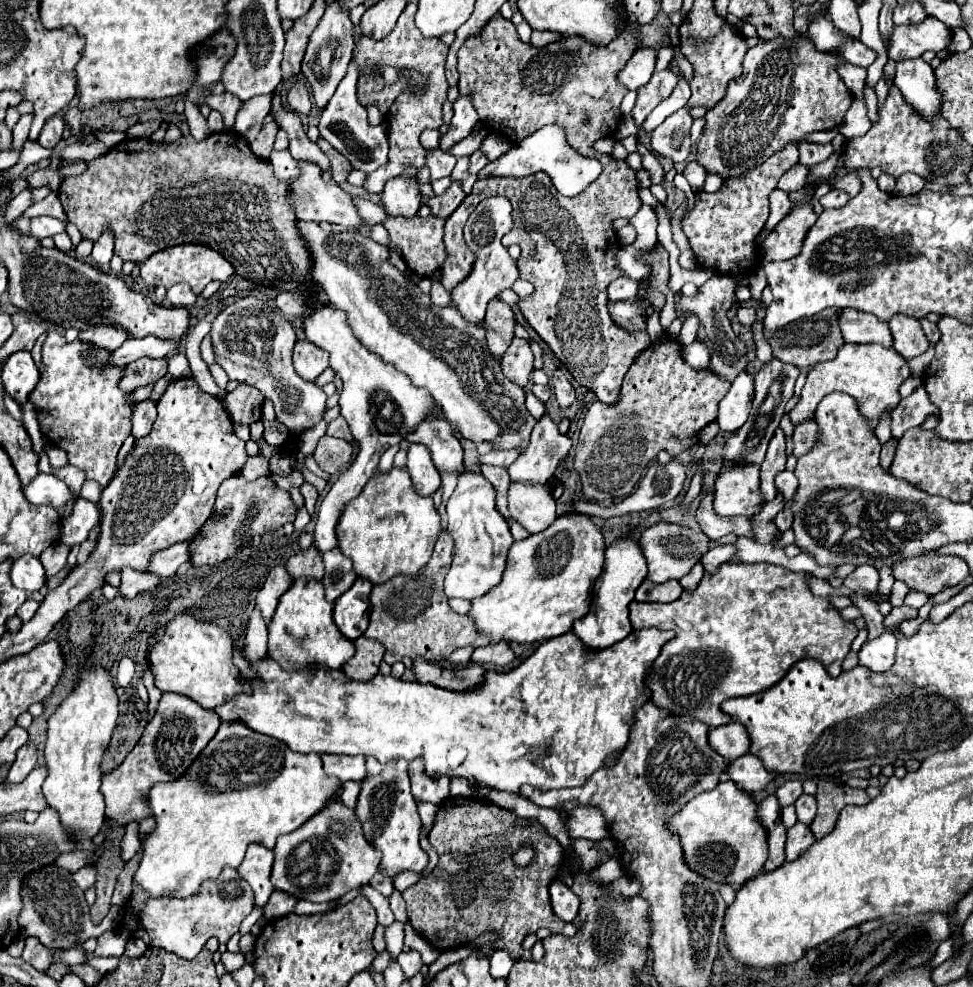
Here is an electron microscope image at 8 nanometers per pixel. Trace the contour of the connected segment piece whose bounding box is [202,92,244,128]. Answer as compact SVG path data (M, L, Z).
M222 92L220 96L212 96L210 94L210 96L202 98L202 102L206 102L210 108L214 108L214 110L218 110L222 114L226 128L232 128L234 126L236 114L238 114L238 110L244 104L240 98L234 98L230 92Z

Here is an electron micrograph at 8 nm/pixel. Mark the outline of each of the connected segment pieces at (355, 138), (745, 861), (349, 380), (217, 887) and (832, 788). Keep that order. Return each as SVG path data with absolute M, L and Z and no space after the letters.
M350 64L346 76L338 84L334 96L330 98L330 102L326 104L326 108L320 116L318 130L320 130L320 136L324 140L328 140L338 152L342 152L356 170L370 174L370 172L378 170L380 166L388 164L388 138L386 138L386 130L382 126L368 124L366 108L356 100L356 82L358 82L358 72L356 72L354 64Z
M720 782L714 790L692 798L674 818L670 830L680 836L686 864L702 876L718 884L744 884L744 880L760 874L768 846L766 828L758 818L758 804L734 782Z
M322 304L320 308L312 310L312 314L308 314L304 318L304 334L316 346L328 350L330 368L336 374L340 374L340 378L342 378L344 390L342 390L340 402L338 402L340 414L346 418L350 432L360 446L360 452L358 452L354 464L344 474L340 474L340 478L332 484L330 492L326 494L326 498L320 504L318 522L316 522L316 530L314 530L314 546L318 548L318 552L324 554L324 552L336 548L336 544L338 544L336 542L336 524L338 524L342 510L352 498L356 498L362 492L362 488L374 474L380 456L386 452L386 448L400 444L400 440L404 440L418 424L426 422L426 418L438 416L438 418L446 420L446 416L442 414L442 410L438 408L434 398L430 398L428 390L416 388L406 378L406 374L396 370L396 366L382 362L382 358L378 358L378 354L366 350L366 346L362 346L362 342L358 342L358 338L350 330L350 326L346 322L346 314L342 314L342 310L330 306L330 304Z
M234 868L222 870L216 880L206 880L198 896L194 894L190 898L150 898L134 886L130 900L124 906L120 932L104 932L102 936L98 936L98 946L94 954L120 957L126 943L132 936L136 936L150 946L172 952L184 960L192 960L208 938L216 936L220 942L228 942L228 938L238 932L240 922L252 912L252 908L254 896L250 896L250 886L238 876Z
M820 780L816 800L818 800L818 814L810 824L810 828L816 834L816 838L822 838L834 828L836 818L844 806L848 804L860 806L866 804L870 798L864 790L850 788L846 784L836 784L832 780Z

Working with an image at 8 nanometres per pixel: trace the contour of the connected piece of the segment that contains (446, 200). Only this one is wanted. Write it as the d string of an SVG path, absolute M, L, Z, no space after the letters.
M454 180L450 184L450 188L442 194L442 196L434 196L430 200L426 200L424 204L428 204L432 208L432 214L434 216L440 216L440 218L448 218L456 208L458 204L464 200L464 192L462 192L462 186Z

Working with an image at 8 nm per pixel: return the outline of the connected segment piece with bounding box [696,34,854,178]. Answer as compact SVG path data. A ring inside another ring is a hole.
M798 34L798 38L760 40L746 52L744 72L728 84L722 102L706 112L706 126L696 146L696 160L708 170L708 174L716 172L722 178L732 178L762 164L774 152L790 142L796 142L804 134L838 128L846 110L850 108L850 100L854 100L852 92L846 88L838 74L838 66L842 66L844 62L846 60L840 54L820 52L814 42L806 38L806 34Z

